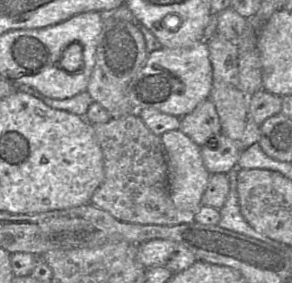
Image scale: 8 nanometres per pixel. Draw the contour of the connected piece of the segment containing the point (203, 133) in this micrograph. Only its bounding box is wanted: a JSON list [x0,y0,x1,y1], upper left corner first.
[178,101,221,146]

